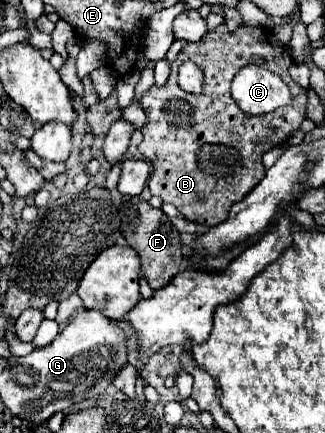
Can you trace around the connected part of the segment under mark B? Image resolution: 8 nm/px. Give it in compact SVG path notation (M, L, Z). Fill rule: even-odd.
M218 25L214 31L208 31L208 35L204 35L204 39L200 43L186 43L184 49L178 53L178 57L172 61L172 73L168 77L168 81L162 87L152 85L138 101L140 107L146 113L146 125L142 127L142 143L138 145L138 151L148 159L148 163L152 165L152 175L148 181L148 189L152 195L162 197L162 201L172 203L182 217L186 217L188 221L200 223L200 225L220 225L228 219L230 207L234 203L238 203L240 199L244 199L264 177L266 167L262 163L262 155L266 151L270 151L272 147L284 143L294 131L300 129L300 123L306 119L306 105L308 105L308 89L296 85L292 81L292 77L288 75L288 67L294 63L290 51L286 45L282 45L276 35L272 33L272 29L268 27L238 27L234 33L230 33L226 29L226 25ZM182 61L194 61L196 65L200 65L204 69L204 91L200 95L192 95L180 89L176 75L178 75L178 65ZM248 63L260 65L276 75L280 75L294 99L290 107L280 107L276 111L264 113L264 115L248 115L244 113L236 101L230 95L230 83L234 79L234 75L246 67Z

